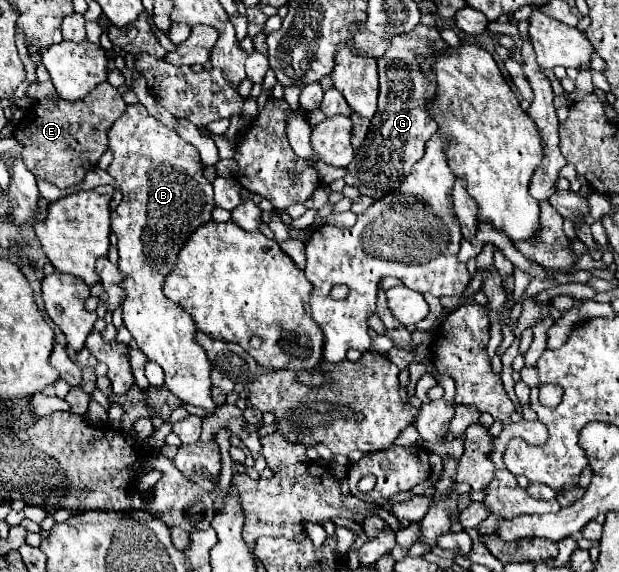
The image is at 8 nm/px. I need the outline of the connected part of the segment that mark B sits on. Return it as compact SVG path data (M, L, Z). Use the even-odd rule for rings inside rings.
M129 105L127 111L113 123L109 131L109 149L113 151L113 163L107 173L115 179L117 187L123 193L123 201L111 213L111 229L117 235L119 247L119 271L123 281L119 287L125 291L123 301L123 323L133 335L137 347L155 363L159 363L165 371L165 385L171 389L181 401L191 403L195 407L203 407L209 413L215 411L215 403L209 395L211 391L211 363L205 355L205 349L195 341L195 321L191 315L169 301L163 293L165 277L177 263L177 253L183 243L191 237L195 229L211 221L211 211L215 207L213 201L213 185L203 177L203 165L199 151L185 143L173 129L159 123L155 117L147 113L143 105Z

